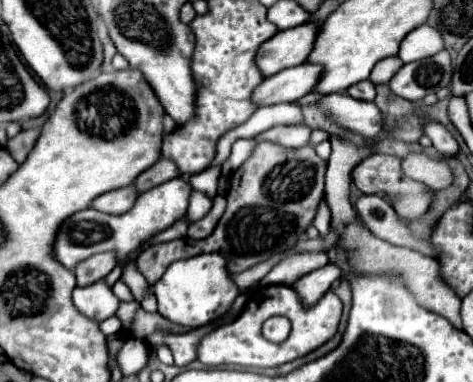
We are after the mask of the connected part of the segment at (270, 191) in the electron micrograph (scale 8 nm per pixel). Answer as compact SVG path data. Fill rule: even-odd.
M259 143L251 157L231 173L227 209L219 219L215 231L201 241L183 237L177 241L165 241L147 247L137 257L139 271L149 283L155 283L173 261L189 259L197 253L217 251L227 259L229 273L239 273L267 259L275 251L293 247L293 243L315 217L315 209L323 197L325 169L327 163L319 159L315 149L309 145L287 149L273 143Z

